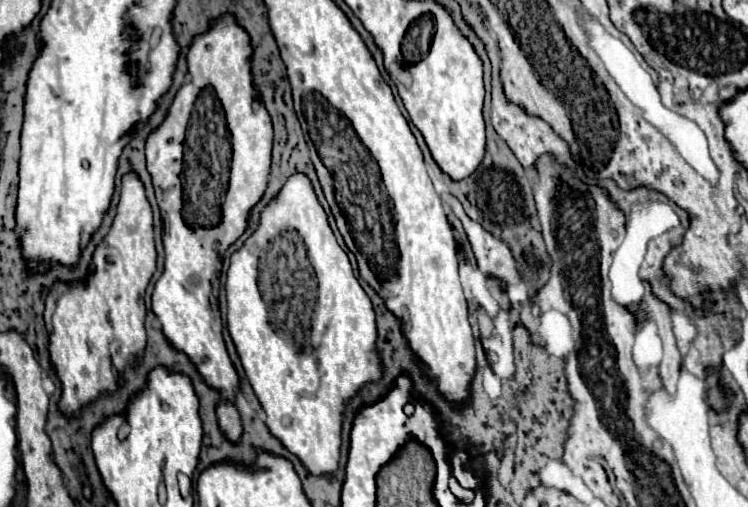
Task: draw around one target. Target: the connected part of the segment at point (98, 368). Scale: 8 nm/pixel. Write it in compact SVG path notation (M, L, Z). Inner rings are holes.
M135 172L121 178L121 196L109 234L93 252L93 272L85 282L55 282L45 300L45 326L49 332L49 352L53 368L63 384L59 408L65 414L77 414L83 406L93 402L99 394L115 390L119 374L129 366L129 358L143 352L145 336L145 288L155 272L155 240L153 240L153 212L145 194L145 186Z

